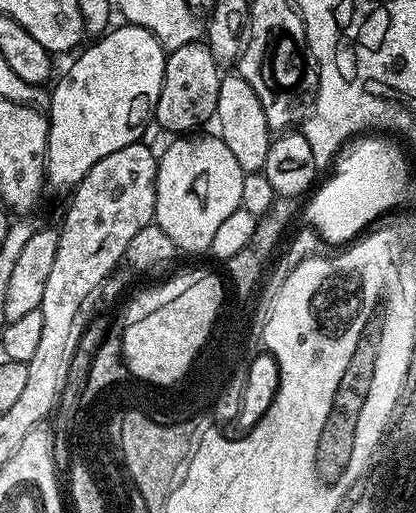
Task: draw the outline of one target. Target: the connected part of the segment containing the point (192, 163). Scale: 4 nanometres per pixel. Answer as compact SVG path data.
M192 134L187 138L176 138L172 145L158 156L156 165L156 214L154 222L174 238L177 249L184 252L204 252L207 253L214 241L214 234L217 233L218 226L233 212L240 209L240 199L242 198L242 182L245 173L242 166L238 166L238 161L234 159L234 154L230 154L230 146L222 142L219 135L200 136Z

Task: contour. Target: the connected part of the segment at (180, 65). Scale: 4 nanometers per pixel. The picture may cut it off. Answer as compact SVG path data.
M195 40L178 50L168 52L164 62L162 94L158 94L158 106L154 117L155 123L161 124L172 134L192 134L199 124L213 119L218 106L218 90L222 79L221 65L216 63L214 54L207 43Z

